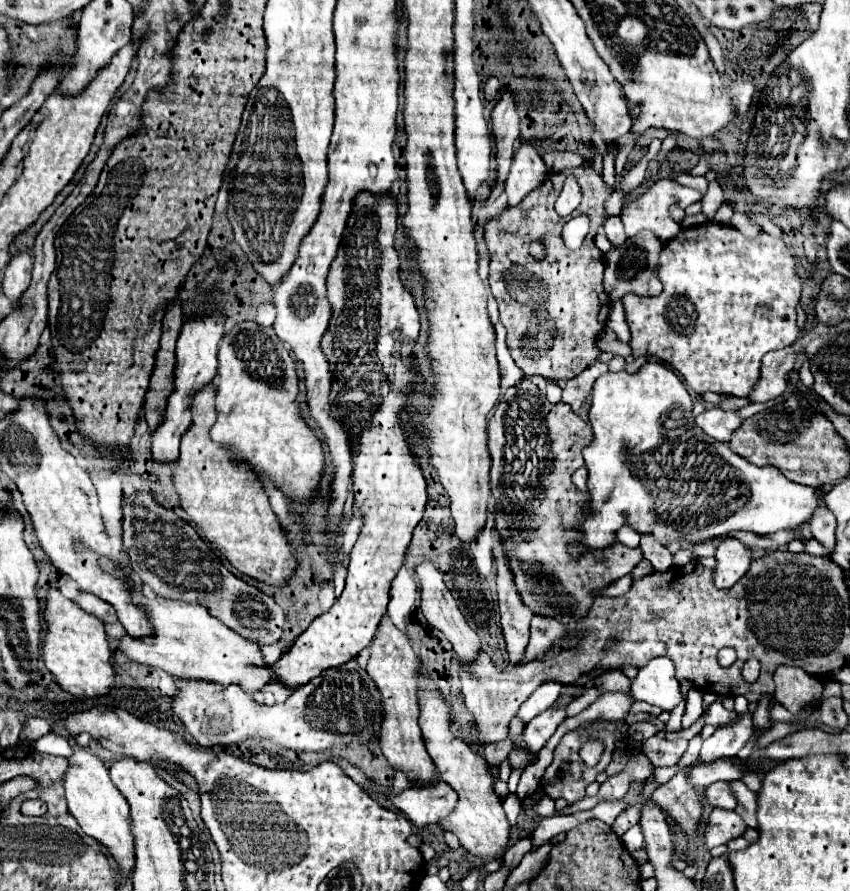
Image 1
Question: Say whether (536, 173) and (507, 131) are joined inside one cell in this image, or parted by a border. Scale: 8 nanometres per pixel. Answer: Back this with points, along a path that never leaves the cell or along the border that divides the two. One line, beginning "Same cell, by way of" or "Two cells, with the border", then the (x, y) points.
Two cells, with the border (505, 192), (505, 181), (507, 180), (511, 168), (512, 158), (513, 155), (515, 155), (515, 149), (517, 149), (517, 143), (519, 143), (519, 141)

